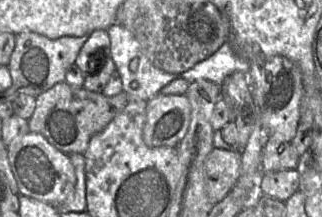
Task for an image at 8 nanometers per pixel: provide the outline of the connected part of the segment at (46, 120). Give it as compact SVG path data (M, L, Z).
M62 81L36 96L35 110L28 119L29 132L40 133L63 153L84 154L90 139L101 132L127 103L128 95L124 91L109 97Z

